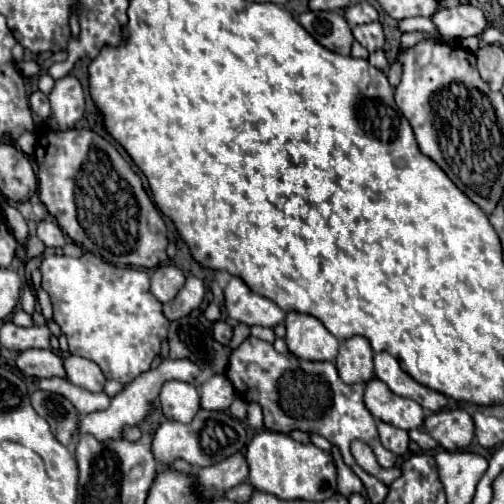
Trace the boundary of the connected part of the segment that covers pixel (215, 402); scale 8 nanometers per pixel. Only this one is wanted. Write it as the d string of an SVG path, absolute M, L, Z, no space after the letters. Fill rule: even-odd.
M214 374L208 382L202 384L200 390L200 404L208 410L226 410L238 392L232 388L228 378L224 374Z

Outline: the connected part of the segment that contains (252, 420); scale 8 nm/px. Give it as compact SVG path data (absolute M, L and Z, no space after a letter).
M250 402L246 424L248 424L250 428L262 428L262 408L260 408L260 404L252 404L252 402Z

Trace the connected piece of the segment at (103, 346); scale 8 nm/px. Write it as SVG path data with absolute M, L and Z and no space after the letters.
M84 252L80 258L70 256L46 256L40 264L42 288L48 292L54 306L54 322L68 338L70 354L96 362L104 376L120 384L130 384L142 372L150 370L152 360L160 352L160 344L168 334L168 320L162 314L162 304L150 292L150 276L140 268L118 268L104 262L92 252Z

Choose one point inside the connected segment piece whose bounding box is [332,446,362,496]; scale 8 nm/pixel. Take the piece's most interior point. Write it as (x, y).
(348, 483)

